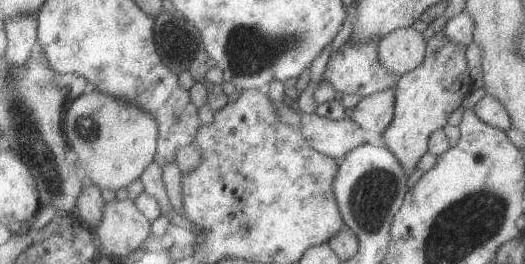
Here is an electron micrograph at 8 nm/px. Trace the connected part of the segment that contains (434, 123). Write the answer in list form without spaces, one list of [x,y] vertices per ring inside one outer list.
[[[439,31],[427,42],[424,63],[401,75],[395,90],[395,113],[390,127],[382,133],[384,147],[390,149],[408,176],[417,168],[418,161],[429,153],[428,141],[436,129],[444,128],[451,113],[460,107],[477,84],[470,77],[466,48],[452,43],[444,31]]]

